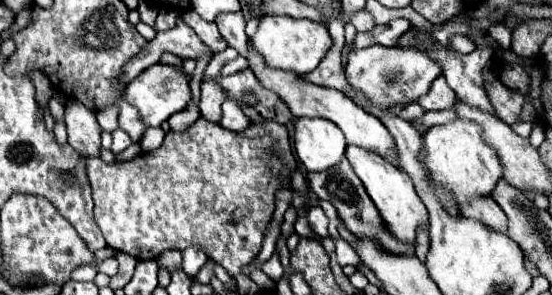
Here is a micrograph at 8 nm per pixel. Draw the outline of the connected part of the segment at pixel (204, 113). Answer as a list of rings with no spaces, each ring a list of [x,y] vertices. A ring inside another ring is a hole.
[[[202,82],[202,96],[200,96],[200,116],[208,122],[220,122],[222,116],[222,88],[214,82]]]

